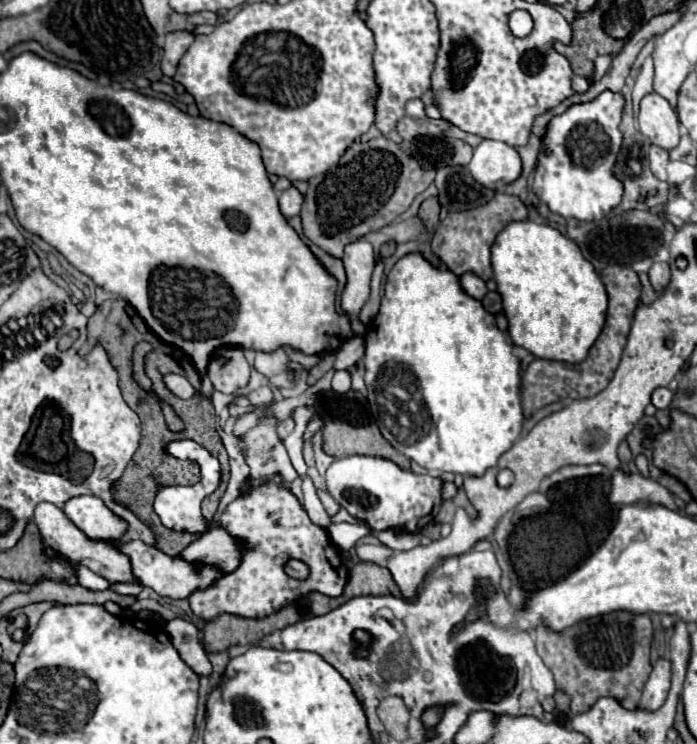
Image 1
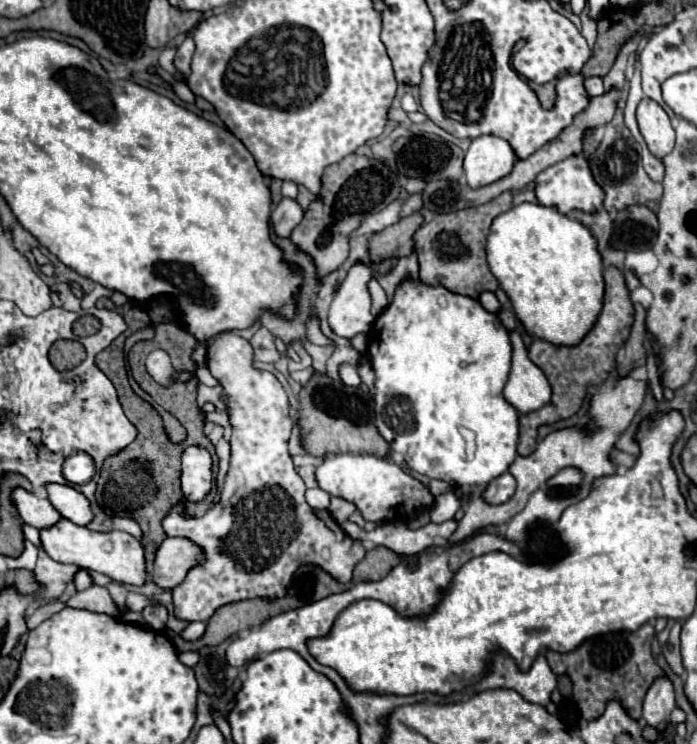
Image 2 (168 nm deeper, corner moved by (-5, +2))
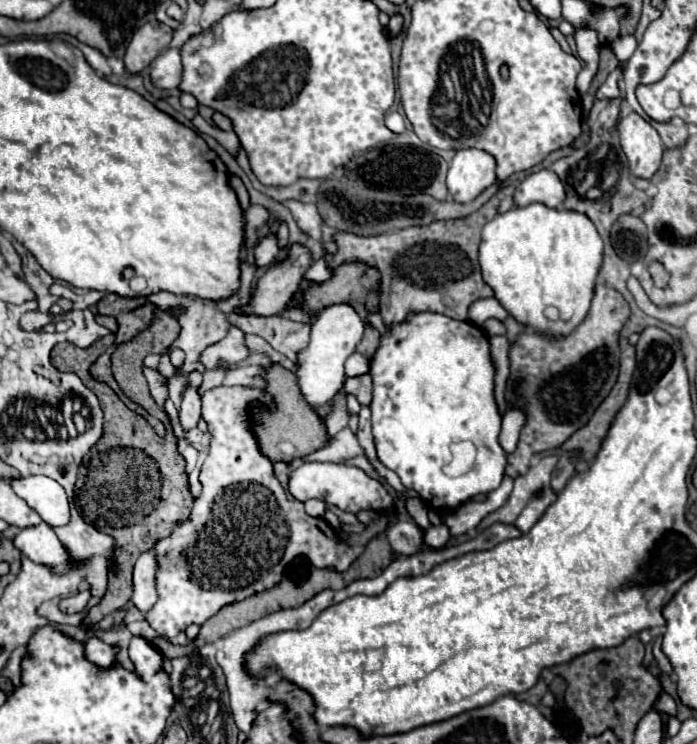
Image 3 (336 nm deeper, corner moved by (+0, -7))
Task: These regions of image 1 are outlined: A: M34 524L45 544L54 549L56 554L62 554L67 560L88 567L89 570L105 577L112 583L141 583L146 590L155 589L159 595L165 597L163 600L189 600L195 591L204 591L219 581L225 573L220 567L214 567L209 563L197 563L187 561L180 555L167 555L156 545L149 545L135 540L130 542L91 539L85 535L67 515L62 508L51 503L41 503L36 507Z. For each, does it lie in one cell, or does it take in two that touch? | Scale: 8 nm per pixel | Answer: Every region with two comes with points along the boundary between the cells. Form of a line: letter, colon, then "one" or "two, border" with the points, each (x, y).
A: two, border (114, 543), (128, 557), (132, 566), (132, 572), (140, 582)

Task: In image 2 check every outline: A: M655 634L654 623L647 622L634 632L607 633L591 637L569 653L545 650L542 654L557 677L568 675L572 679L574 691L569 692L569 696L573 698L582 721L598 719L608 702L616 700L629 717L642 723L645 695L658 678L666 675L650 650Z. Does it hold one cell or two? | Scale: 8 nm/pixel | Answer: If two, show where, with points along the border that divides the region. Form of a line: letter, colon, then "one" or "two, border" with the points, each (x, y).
A: one

